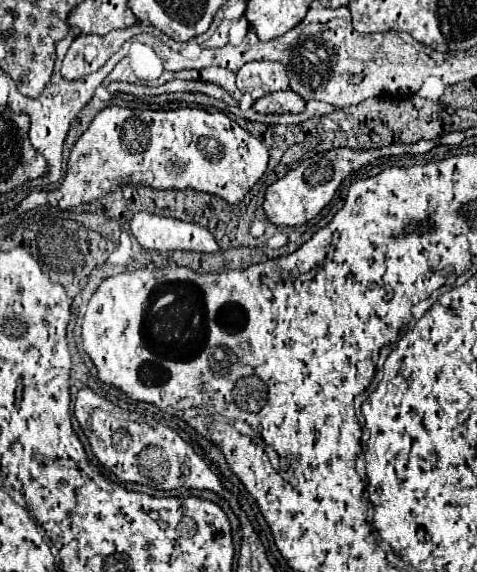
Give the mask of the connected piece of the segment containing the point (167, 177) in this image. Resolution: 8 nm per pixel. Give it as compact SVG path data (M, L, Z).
M105 107L95 115L89 129L77 139L71 149L67 173L57 189L45 191L45 201L69 209L81 203L91 203L121 185L149 185L155 189L195 189L203 193L213 193L227 203L241 203L245 193L259 181L267 169L267 147L255 139L251 133L241 129L229 115L205 109L127 109L127 107Z

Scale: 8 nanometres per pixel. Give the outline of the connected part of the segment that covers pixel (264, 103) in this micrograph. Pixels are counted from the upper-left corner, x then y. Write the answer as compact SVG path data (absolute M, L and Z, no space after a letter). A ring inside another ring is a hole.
M287 89L287 91L269 93L261 99L257 99L253 109L257 113L303 113L305 101L297 93Z

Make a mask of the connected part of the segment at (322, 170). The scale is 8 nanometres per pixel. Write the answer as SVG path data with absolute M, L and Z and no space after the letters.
M331 149L325 153L315 153L309 159L301 161L285 177L267 187L263 199L265 217L275 225L303 225L313 219L333 199L341 181L351 173L353 157L355 153L351 149Z

